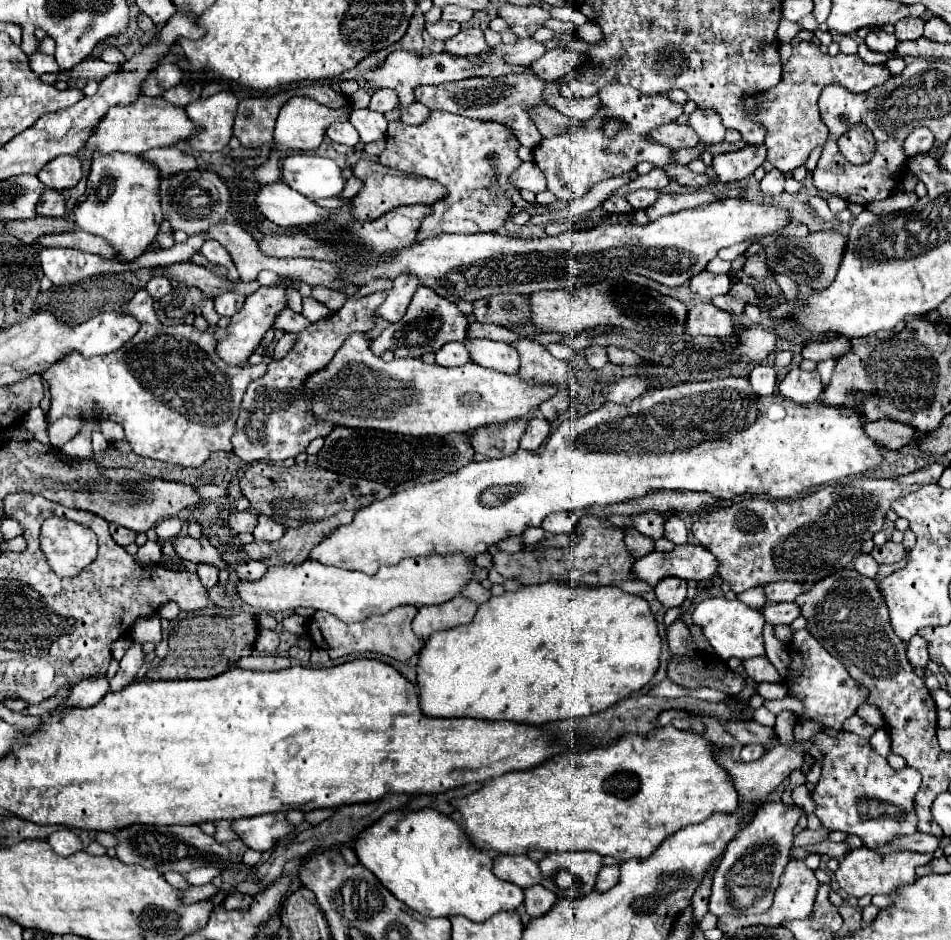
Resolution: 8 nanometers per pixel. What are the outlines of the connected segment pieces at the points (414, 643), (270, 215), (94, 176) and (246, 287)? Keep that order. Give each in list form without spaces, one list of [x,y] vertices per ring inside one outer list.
[[[402,605],[384,615],[372,615],[372,617],[366,617],[364,621],[356,621],[356,623],[348,625],[328,611],[316,611],[314,617],[310,619],[308,631],[312,635],[314,645],[324,649],[330,655],[330,659],[338,659],[338,657],[344,657],[350,653],[370,651],[370,653],[388,655],[392,659],[408,663],[424,647],[424,641],[420,637],[416,637],[412,631],[412,619],[416,613],[418,613],[418,609],[414,605]]]
[[[282,181],[260,187],[256,193],[256,205],[268,221],[280,227],[320,223],[328,215],[326,209],[318,207],[314,201],[300,195]]]
[[[94,153],[86,193],[74,205],[74,221],[82,231],[104,237],[120,253],[120,261],[132,261],[146,251],[160,229],[162,209],[158,191],[160,169],[142,155]]]
[[[182,261],[182,263],[168,265],[166,267],[166,277],[174,279],[178,283],[184,283],[188,287],[198,287],[208,297],[218,297],[218,295],[222,295],[226,291],[252,295],[258,289],[258,281],[252,281],[252,283],[244,283],[244,281],[230,283],[224,277],[218,277],[210,269],[206,269],[202,265],[196,265],[192,261]]]

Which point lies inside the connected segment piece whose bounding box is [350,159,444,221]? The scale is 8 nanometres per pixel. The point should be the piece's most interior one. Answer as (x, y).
(383, 190)

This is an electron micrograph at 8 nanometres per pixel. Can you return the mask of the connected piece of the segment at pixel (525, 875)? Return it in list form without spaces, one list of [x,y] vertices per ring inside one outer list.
[[[496,855],[492,873],[504,881],[512,881],[522,889],[540,883],[538,863],[528,855]]]

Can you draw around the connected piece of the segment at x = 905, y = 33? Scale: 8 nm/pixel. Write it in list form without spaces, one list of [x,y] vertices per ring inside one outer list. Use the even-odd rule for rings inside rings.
[[[906,17],[906,19],[900,19],[896,25],[894,25],[894,35],[900,39],[900,41],[906,41],[906,39],[918,39],[922,33],[924,33],[924,19],[920,17]]]

